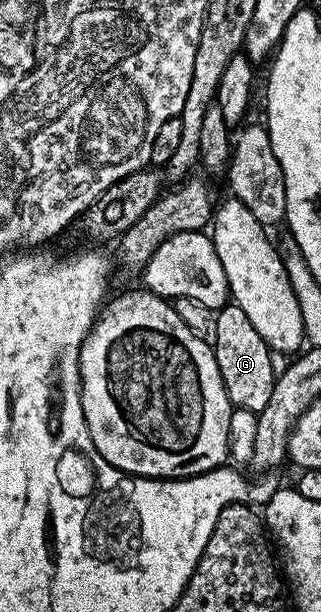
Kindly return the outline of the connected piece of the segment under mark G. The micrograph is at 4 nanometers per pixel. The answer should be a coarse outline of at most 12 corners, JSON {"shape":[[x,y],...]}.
{"shape":[[233,301],[212,345],[231,404],[260,412],[272,394],[271,349]]}

